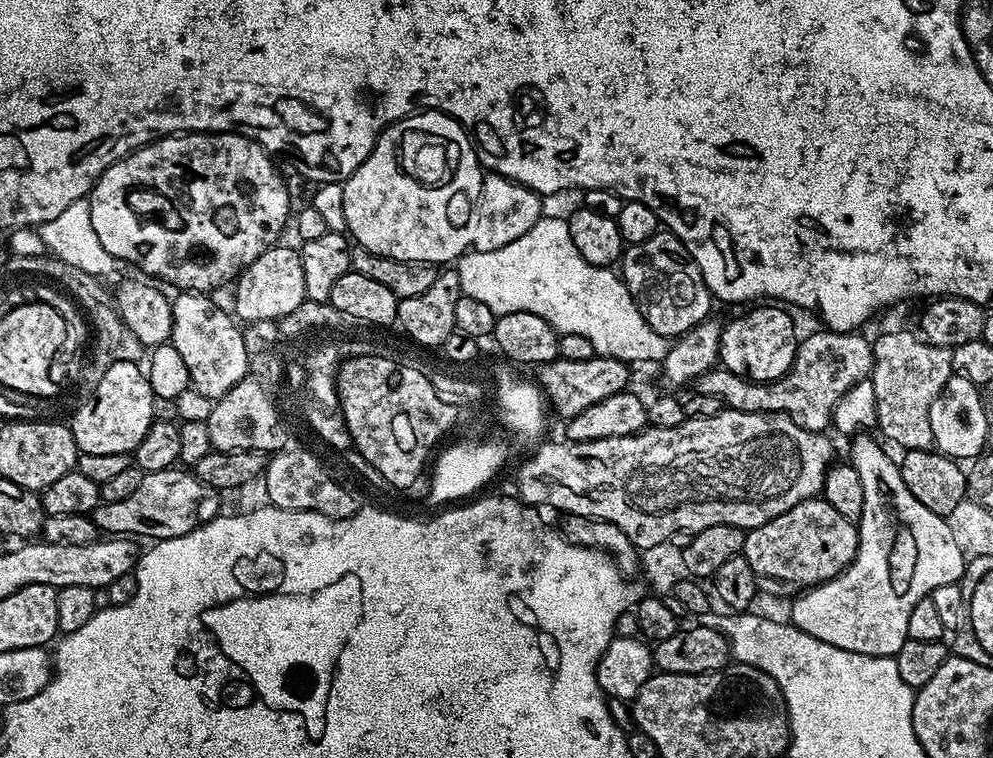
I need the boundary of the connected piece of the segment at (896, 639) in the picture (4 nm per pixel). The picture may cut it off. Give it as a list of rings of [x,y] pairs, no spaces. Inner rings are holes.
[[[860,434],[851,441],[853,444],[850,463],[858,472],[862,500],[862,514],[858,523],[860,537],[856,556],[845,572],[838,574],[833,580],[820,584],[817,588],[809,588],[791,601],[790,623],[798,630],[830,646],[838,646],[854,654],[894,658],[898,650],[902,650],[902,646],[909,640],[906,626],[914,606],[918,606],[918,602],[929,599],[932,592],[938,590],[938,586],[963,581],[966,561],[962,552],[958,550],[958,544],[945,517],[928,510],[915,498],[903,481],[899,463],[888,457],[889,449],[875,435],[873,436]]]

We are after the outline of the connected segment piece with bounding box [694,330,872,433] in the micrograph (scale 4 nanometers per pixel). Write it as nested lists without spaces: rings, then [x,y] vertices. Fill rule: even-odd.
[[[819,330],[801,339],[796,346],[796,357],[785,376],[777,380],[761,382],[747,380],[731,372],[729,368],[717,366],[702,374],[694,382],[698,394],[714,394],[724,402],[725,408],[747,412],[778,412],[790,417],[800,428],[823,433],[832,422],[832,411],[838,406],[838,398],[850,390],[859,380],[872,374],[872,346],[869,337],[856,332],[834,332]]]

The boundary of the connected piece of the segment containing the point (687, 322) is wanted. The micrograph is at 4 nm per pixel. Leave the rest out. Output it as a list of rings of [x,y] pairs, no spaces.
[[[661,230],[646,238],[646,242],[627,245],[618,268],[642,318],[646,318],[648,325],[658,334],[679,338],[695,324],[709,319],[711,312],[708,311],[714,305],[712,292],[692,261],[692,255],[674,233]]]

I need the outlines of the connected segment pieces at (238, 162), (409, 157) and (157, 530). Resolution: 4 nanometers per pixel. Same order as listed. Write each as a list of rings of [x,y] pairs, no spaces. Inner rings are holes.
[[[185,132],[153,139],[152,143],[145,144],[143,148],[137,148],[123,160],[109,166],[98,177],[96,187],[92,189],[88,200],[90,218],[94,221],[94,230],[102,242],[102,246],[106,246],[106,250],[110,250],[110,254],[114,254],[120,260],[125,260],[133,269],[141,268],[145,272],[141,272],[145,277],[155,278],[157,281],[169,280],[176,290],[201,294],[215,293],[215,288],[220,288],[223,284],[231,285],[236,277],[250,266],[250,262],[254,262],[254,258],[258,258],[258,254],[273,247],[281,239],[280,231],[283,230],[284,223],[287,220],[289,223],[288,188],[284,185],[283,178],[276,173],[272,160],[273,157],[265,152],[263,144],[257,144],[253,137],[238,132]]]
[[[417,111],[389,124],[366,162],[343,181],[347,235],[379,256],[451,265],[472,248],[472,218],[484,178],[464,125],[445,112]]]
[[[173,466],[145,472],[142,483],[135,488],[134,494],[130,494],[130,498],[122,502],[101,502],[90,515],[101,533],[116,538],[145,536],[148,542],[169,540],[190,534],[190,530],[221,515],[220,496],[217,489],[198,479],[195,471]]]

